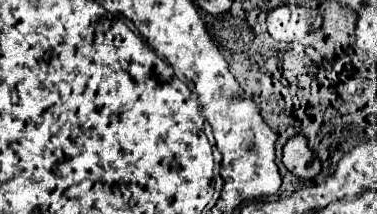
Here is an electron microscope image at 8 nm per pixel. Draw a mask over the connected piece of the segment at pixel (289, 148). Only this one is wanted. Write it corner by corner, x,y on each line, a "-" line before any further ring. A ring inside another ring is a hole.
297,134
283,146
283,164
297,178
315,178
321,172
321,162
315,160
307,146
307,138

